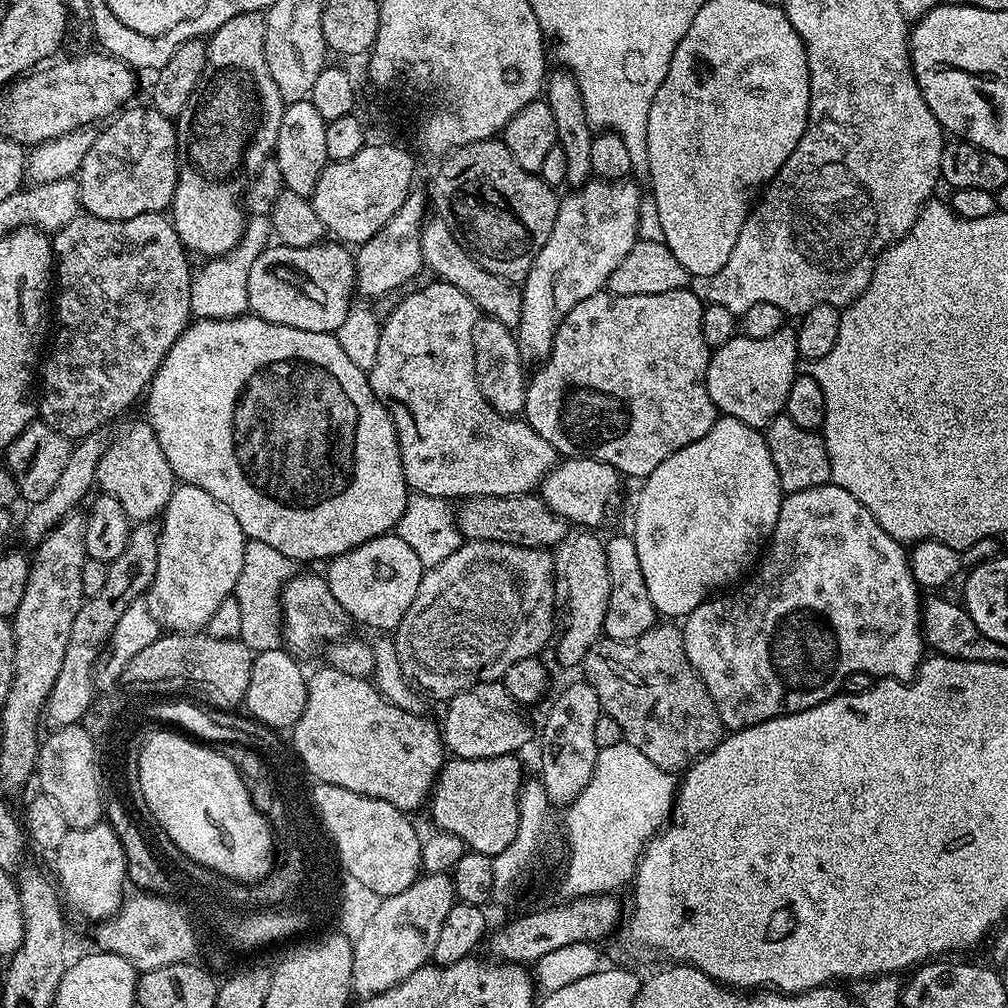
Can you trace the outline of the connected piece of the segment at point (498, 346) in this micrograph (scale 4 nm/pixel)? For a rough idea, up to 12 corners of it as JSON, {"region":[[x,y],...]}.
{"region":[[477,319],[478,386],[504,416],[526,402],[526,361],[513,329]]}

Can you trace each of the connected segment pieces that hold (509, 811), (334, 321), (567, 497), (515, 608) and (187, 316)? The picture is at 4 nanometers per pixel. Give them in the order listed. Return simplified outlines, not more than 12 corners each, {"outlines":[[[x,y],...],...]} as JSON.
{"outlines":[[[519,755],[452,758],[432,820],[473,852],[518,834]],[[343,243],[258,254],[251,315],[336,333],[357,295]],[[561,459],[538,494],[569,525],[599,529],[620,496],[614,466]],[[461,543],[394,630],[448,702],[540,656],[551,551]],[[164,212],[51,237],[38,416],[111,425],[193,319]]]}

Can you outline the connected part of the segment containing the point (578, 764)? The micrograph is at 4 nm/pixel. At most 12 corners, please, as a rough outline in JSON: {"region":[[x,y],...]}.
{"region":[[577,678],[540,732],[540,773],[553,805],[590,782],[598,694]]}

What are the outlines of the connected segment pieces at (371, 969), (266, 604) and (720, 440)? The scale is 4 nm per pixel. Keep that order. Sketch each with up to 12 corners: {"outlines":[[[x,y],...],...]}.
{"outlines":[[[449,873],[383,897],[352,958],[359,997],[431,961],[457,903]],[[248,540],[233,596],[240,640],[281,647],[280,596],[295,561]],[[721,415],[643,477],[630,543],[688,616],[761,559],[786,495]]]}

